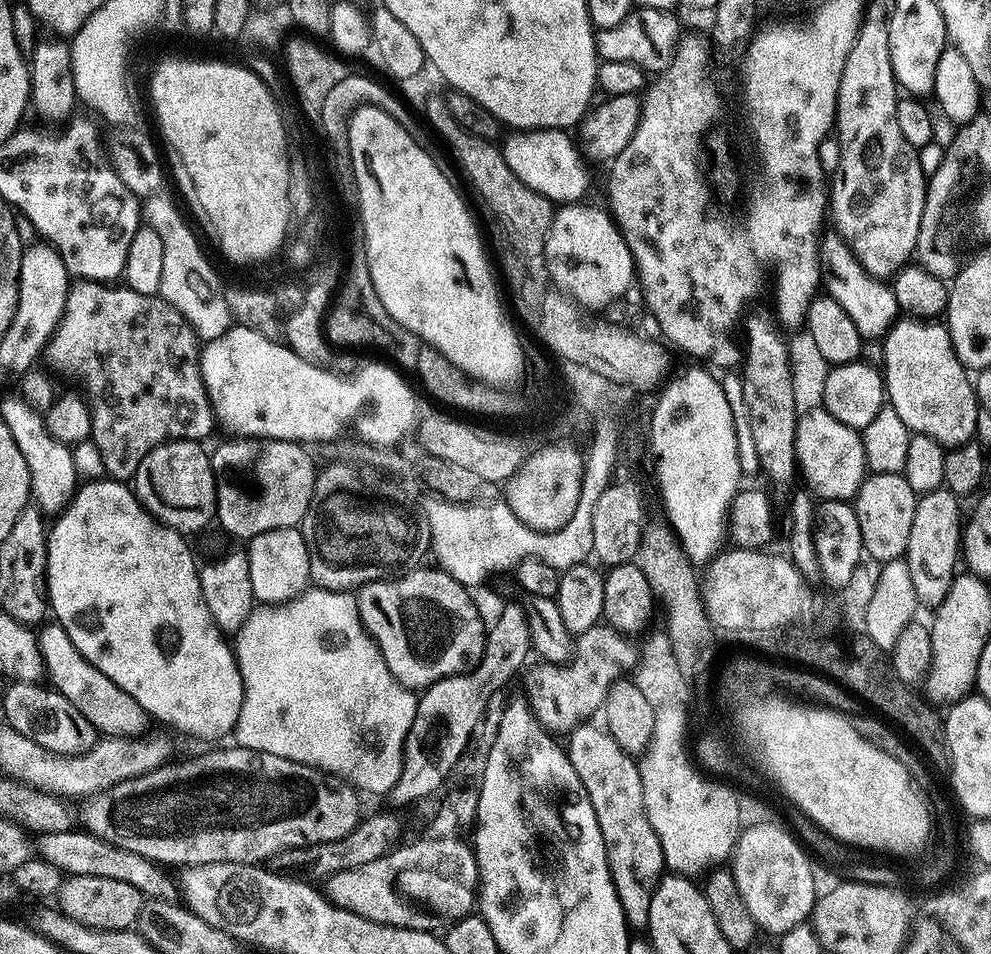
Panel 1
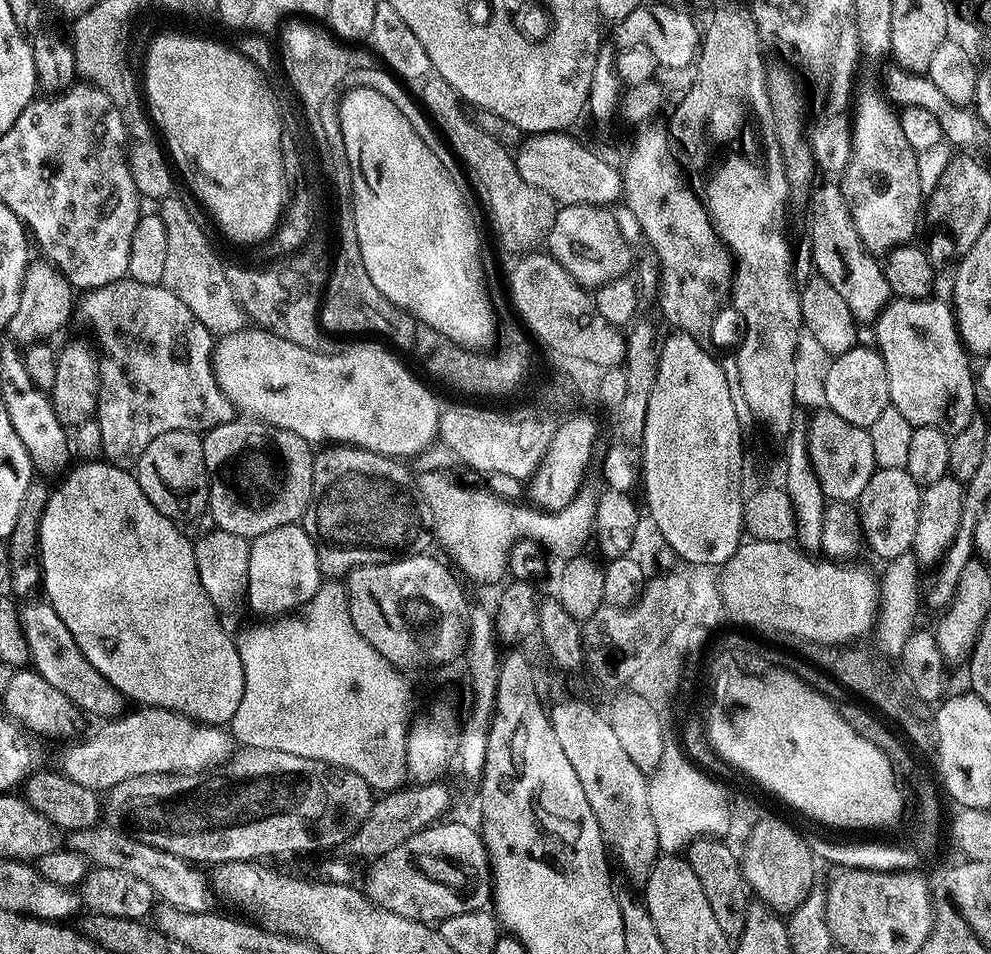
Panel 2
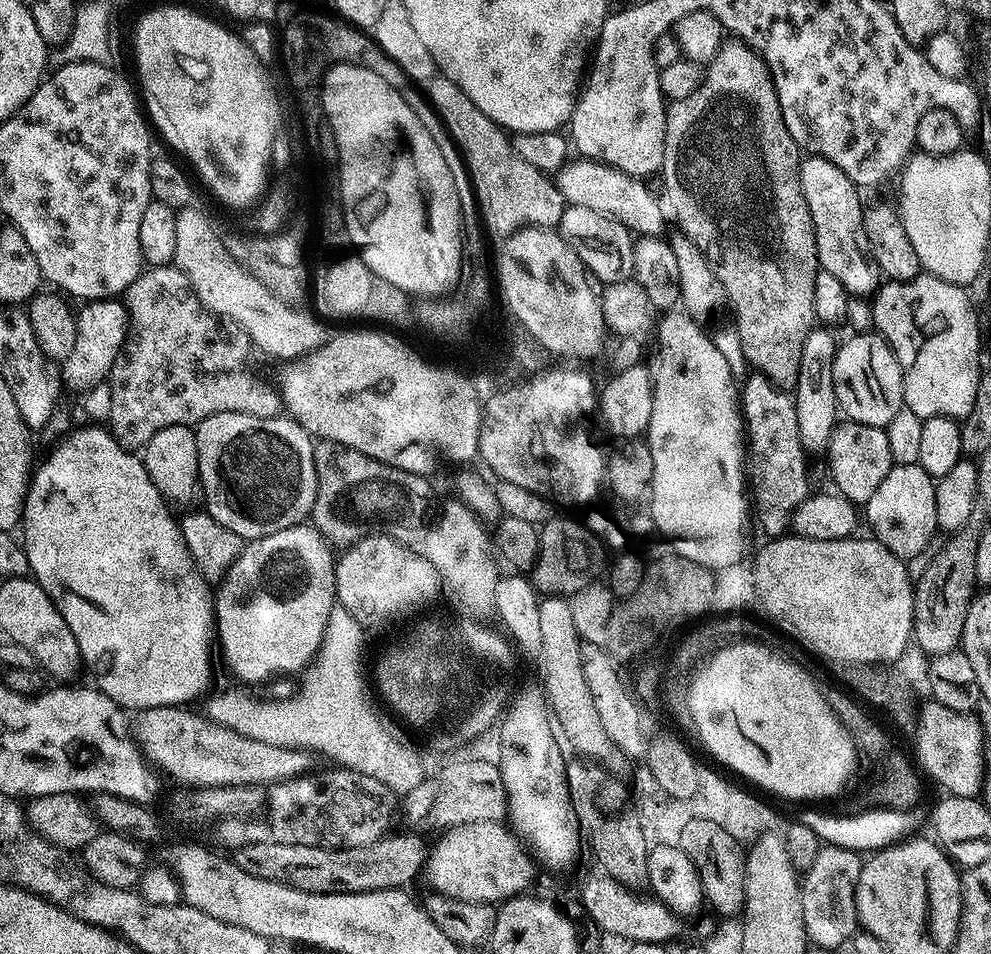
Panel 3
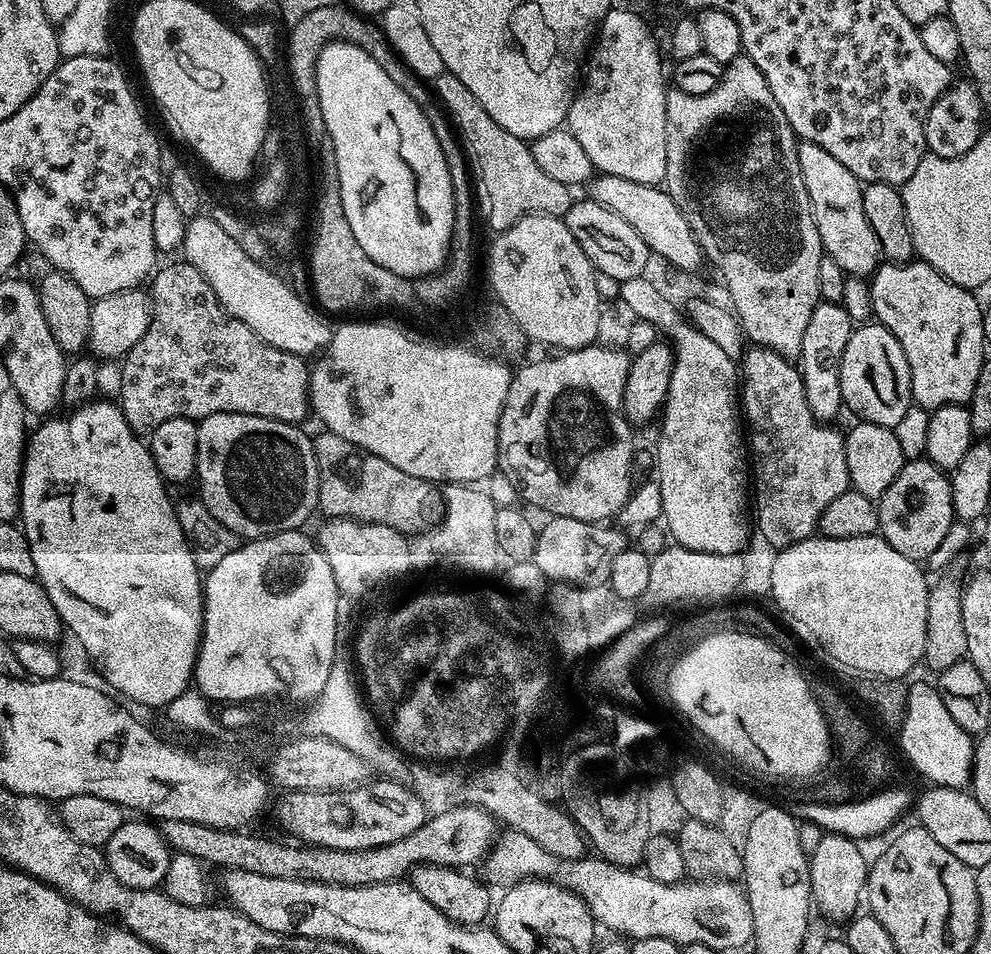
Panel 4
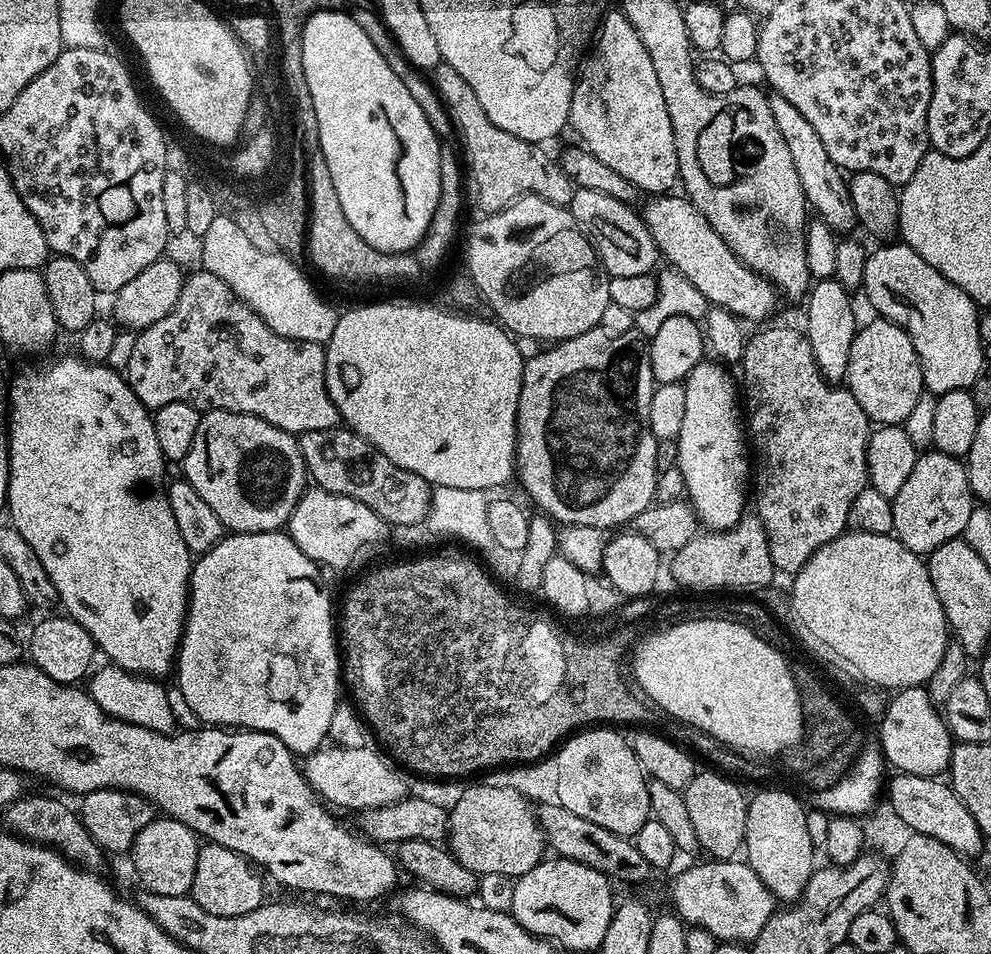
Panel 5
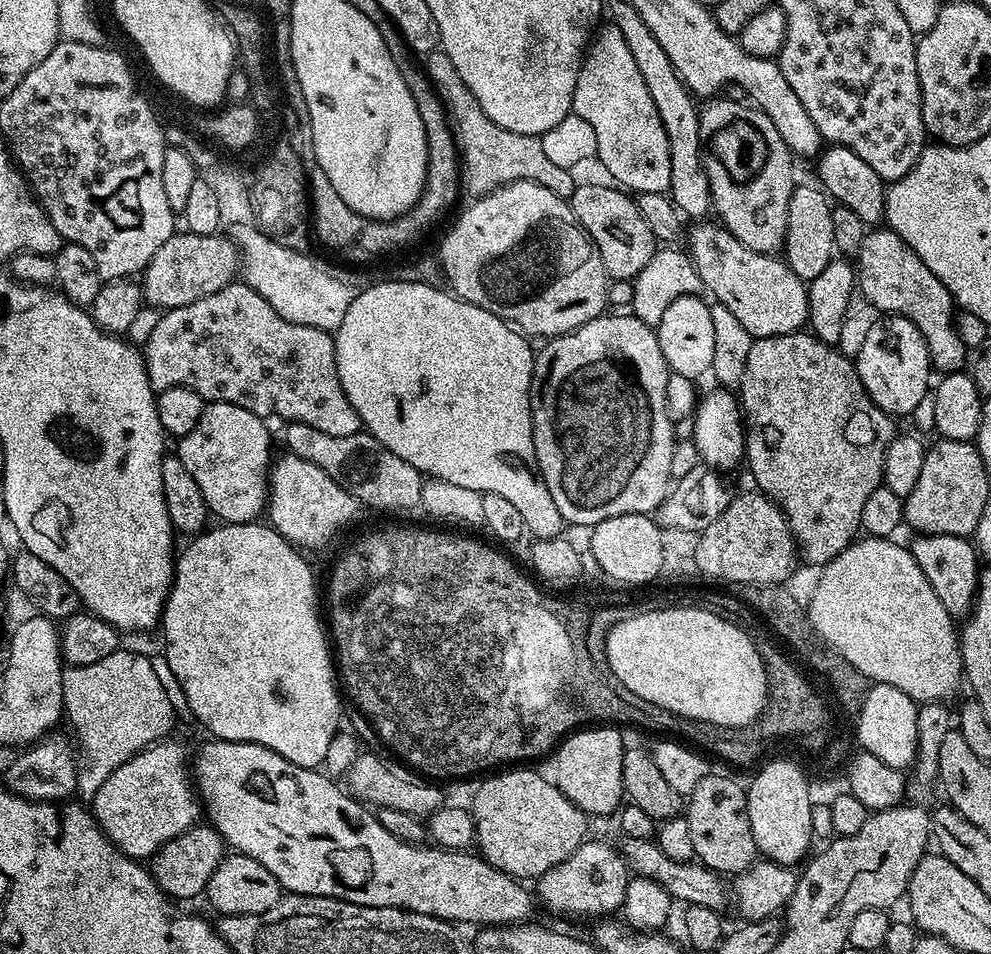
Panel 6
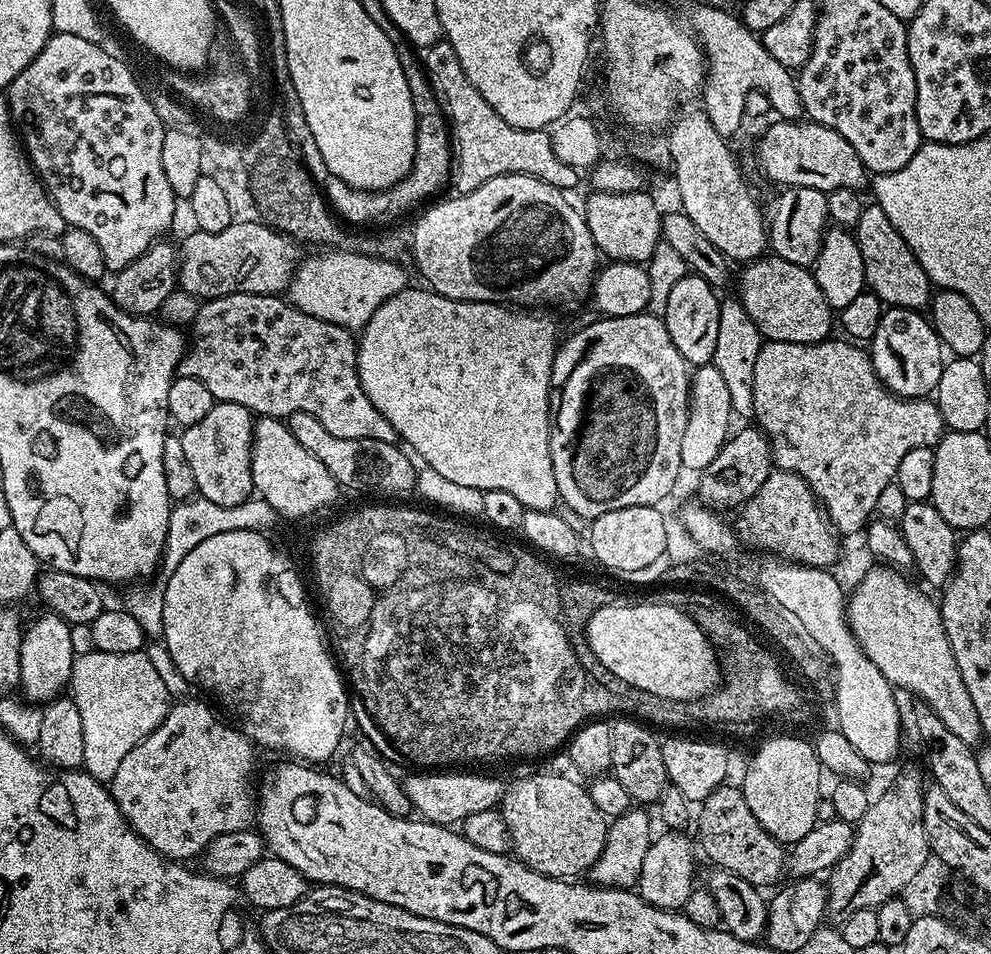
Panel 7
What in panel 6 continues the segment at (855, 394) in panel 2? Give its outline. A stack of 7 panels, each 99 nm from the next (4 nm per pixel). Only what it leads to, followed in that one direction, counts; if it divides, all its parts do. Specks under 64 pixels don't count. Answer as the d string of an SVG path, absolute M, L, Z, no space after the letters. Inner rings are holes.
M884 314L879 317L881 320L877 324L872 324L868 328L868 333L864 336L864 341L860 344L860 349L854 355L854 363L858 370L858 378L862 378L862 386L866 394L880 409L887 412L893 418L911 417L914 408L920 400L930 392L932 386L932 367L929 358L929 347L918 326L910 318Z

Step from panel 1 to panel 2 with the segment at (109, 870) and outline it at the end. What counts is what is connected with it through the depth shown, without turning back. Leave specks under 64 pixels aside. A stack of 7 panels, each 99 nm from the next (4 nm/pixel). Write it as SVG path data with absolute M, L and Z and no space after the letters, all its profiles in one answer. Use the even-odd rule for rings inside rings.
M97 826L75 831L71 847L87 856L97 865L113 868L122 874L134 874L134 878L142 878L156 891L163 903L172 904L178 910L187 912L207 912L213 907L212 892L208 889L208 880L195 863L184 860L177 854L168 853L158 846L148 845L137 839L135 835L127 836L124 832L115 832L112 828Z

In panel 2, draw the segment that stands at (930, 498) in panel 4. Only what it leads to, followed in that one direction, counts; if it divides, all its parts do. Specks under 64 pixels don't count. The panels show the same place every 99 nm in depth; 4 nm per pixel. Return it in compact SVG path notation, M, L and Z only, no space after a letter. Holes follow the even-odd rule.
M907 468L879 469L872 476L858 501L859 523L863 539L876 556L891 562L913 551L916 534L920 531L921 485L908 473Z

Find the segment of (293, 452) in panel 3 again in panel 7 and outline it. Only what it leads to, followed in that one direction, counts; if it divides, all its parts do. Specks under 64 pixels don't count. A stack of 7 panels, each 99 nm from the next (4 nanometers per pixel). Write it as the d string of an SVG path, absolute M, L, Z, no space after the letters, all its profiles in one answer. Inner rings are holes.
M218 402L194 426L179 433L182 450L190 461L196 491L218 506L234 507L253 495L252 487L252 425L253 413L234 402Z

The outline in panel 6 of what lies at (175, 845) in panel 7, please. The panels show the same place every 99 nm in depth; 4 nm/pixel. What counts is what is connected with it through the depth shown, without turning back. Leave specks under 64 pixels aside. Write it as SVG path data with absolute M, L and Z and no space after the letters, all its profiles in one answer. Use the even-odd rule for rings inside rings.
M163 739L132 755L110 774L90 803L91 814L107 840L134 860L144 862L155 856L162 845L187 832L202 816L202 804L194 791L189 769L188 772L184 769L184 763L187 760L189 763L190 752L174 739Z

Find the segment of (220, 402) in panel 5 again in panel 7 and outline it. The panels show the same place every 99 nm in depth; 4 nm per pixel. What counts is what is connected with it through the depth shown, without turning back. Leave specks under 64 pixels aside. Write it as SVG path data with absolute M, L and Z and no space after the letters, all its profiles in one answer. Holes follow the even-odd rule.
M235 292L213 300L203 301L198 314L192 320L190 331L192 331L192 336L190 332L190 343L187 345L184 357L180 359L179 375L186 378L198 378L198 382L205 384L206 390L210 390L210 394L218 402L234 402L257 417L287 418L295 412L314 414L314 418L318 418L318 422L322 422L322 426L326 426L326 430L330 430L330 434L334 434L337 438L374 438L391 444L397 443L398 437L394 426L390 426L390 422L386 422L386 418L382 418L382 414L378 414L374 402L370 402L370 398L366 398L366 394L362 390L362 382L358 378L358 366L356 365L358 340L349 329L326 322L322 318L314 318L310 314L298 310L287 299L276 294L263 296L257 292Z

